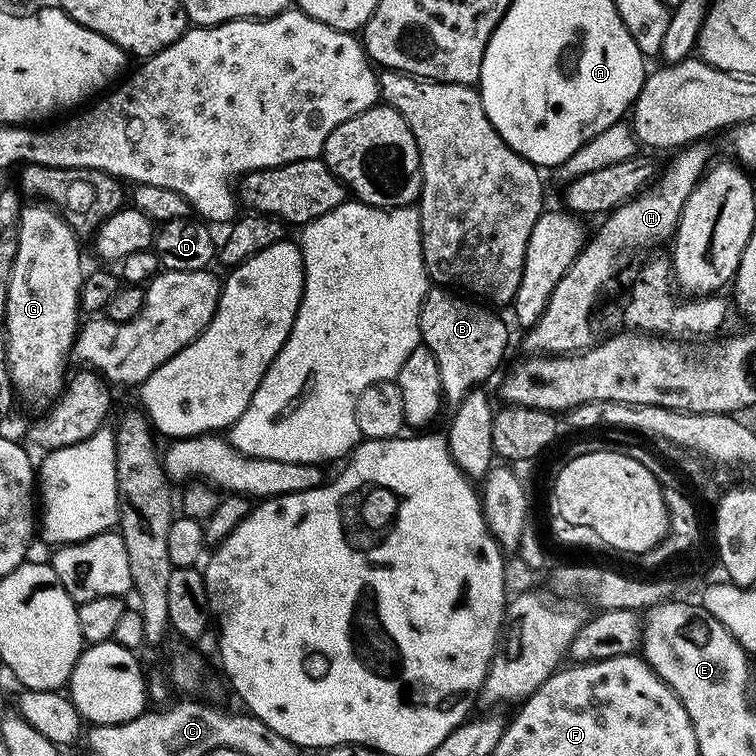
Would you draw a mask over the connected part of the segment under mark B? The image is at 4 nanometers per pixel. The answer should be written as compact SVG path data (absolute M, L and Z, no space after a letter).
M442 286L431 287L424 298L422 310L419 314L420 337L423 345L434 354L438 362L439 377L442 381L442 388L445 403L452 408L460 404L466 393L474 387L483 385L499 366L504 358L508 346L508 328L505 322L496 314L493 309L476 306L466 302L465 297L450 291Z

